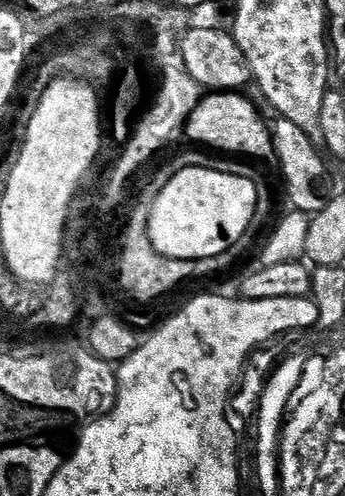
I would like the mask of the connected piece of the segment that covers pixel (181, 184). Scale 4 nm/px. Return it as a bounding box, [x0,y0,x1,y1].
[146,165,260,261]

